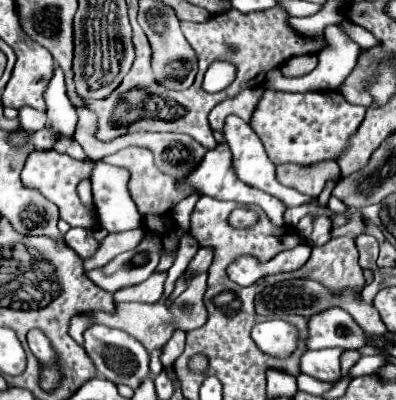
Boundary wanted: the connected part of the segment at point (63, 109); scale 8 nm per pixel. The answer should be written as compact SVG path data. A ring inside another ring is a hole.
M55 68L55 76L45 92L47 102L46 128L55 136L72 138L77 124L77 114L73 104L69 102L65 90L65 76L61 68Z

